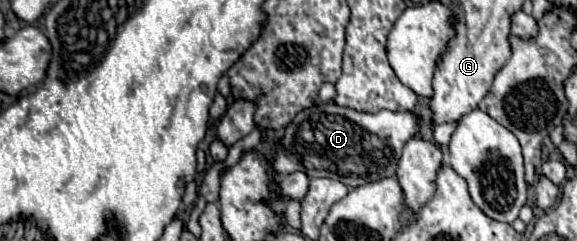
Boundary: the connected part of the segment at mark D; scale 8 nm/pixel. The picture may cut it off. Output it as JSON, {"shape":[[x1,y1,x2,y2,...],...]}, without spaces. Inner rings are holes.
{"shape":[[334,101,302,109,286,127,272,165,276,173,304,171,308,177,330,177,360,187,386,177,394,177,402,147,420,131,412,111,360,113,340,107]]}

